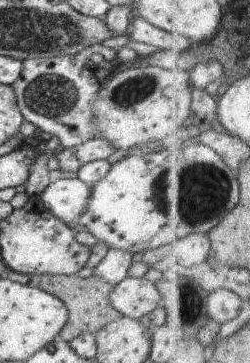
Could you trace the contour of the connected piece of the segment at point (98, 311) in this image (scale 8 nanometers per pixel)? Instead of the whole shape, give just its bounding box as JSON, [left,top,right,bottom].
[35,274,121,342]

